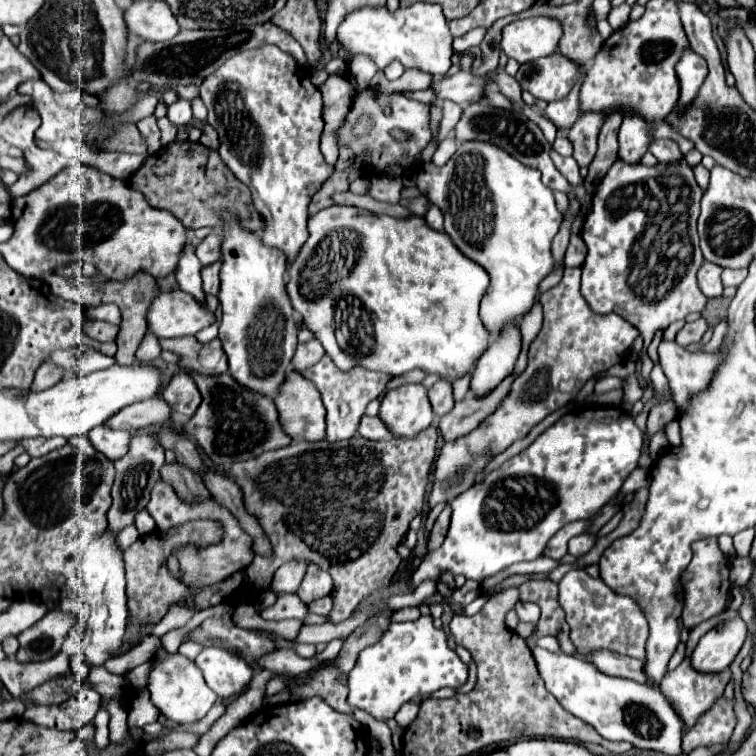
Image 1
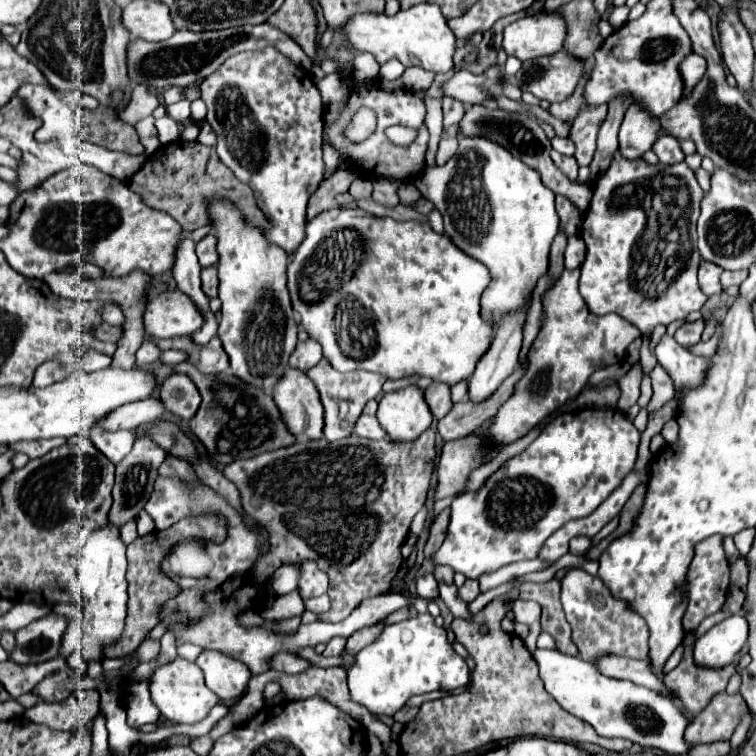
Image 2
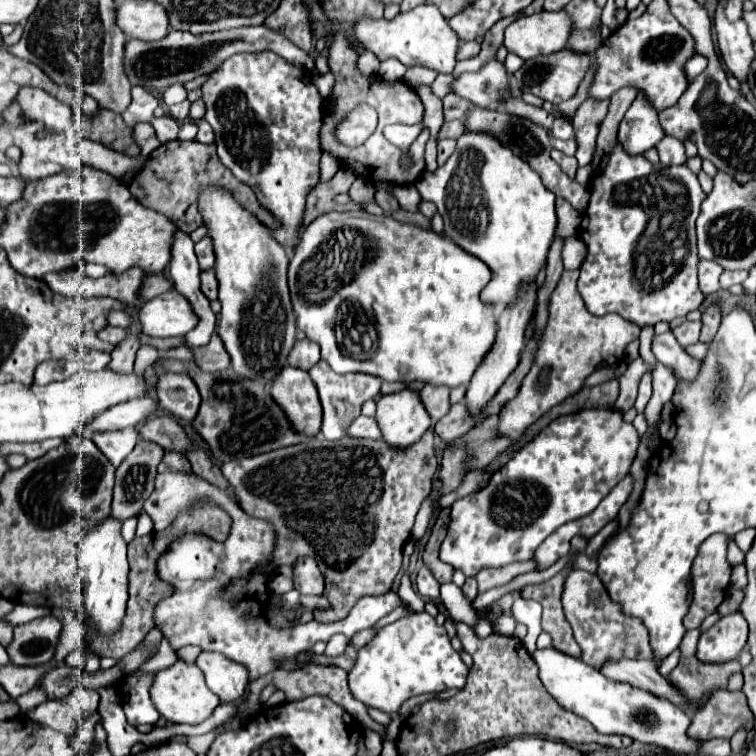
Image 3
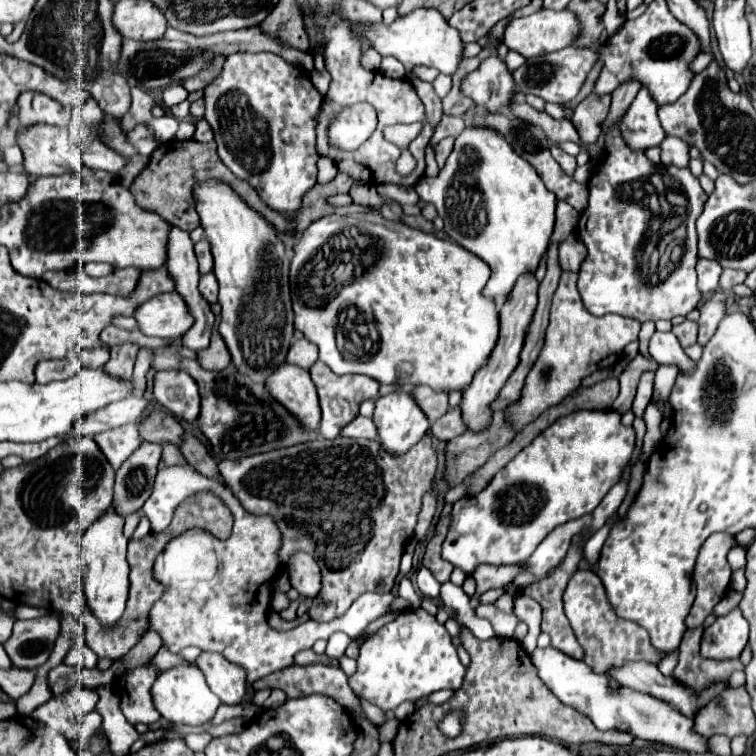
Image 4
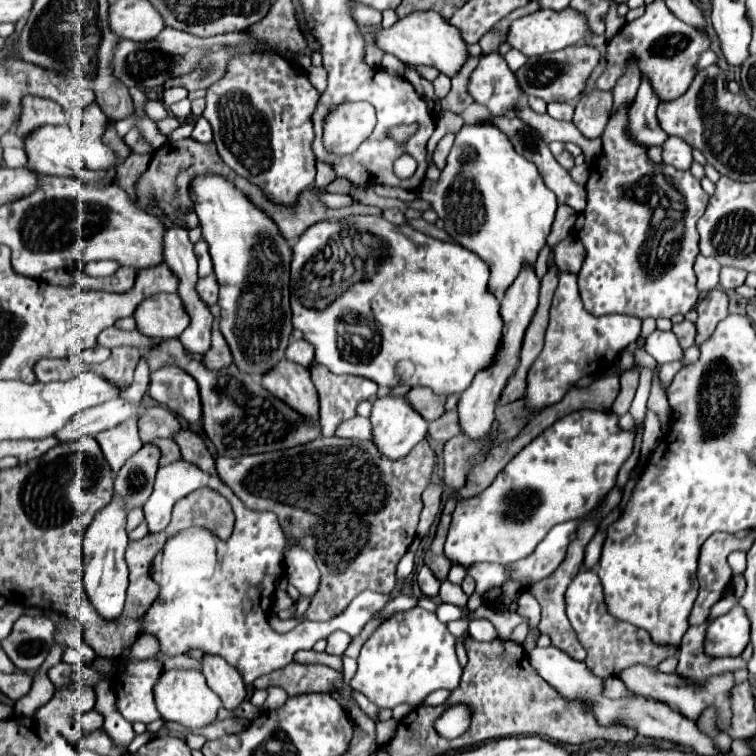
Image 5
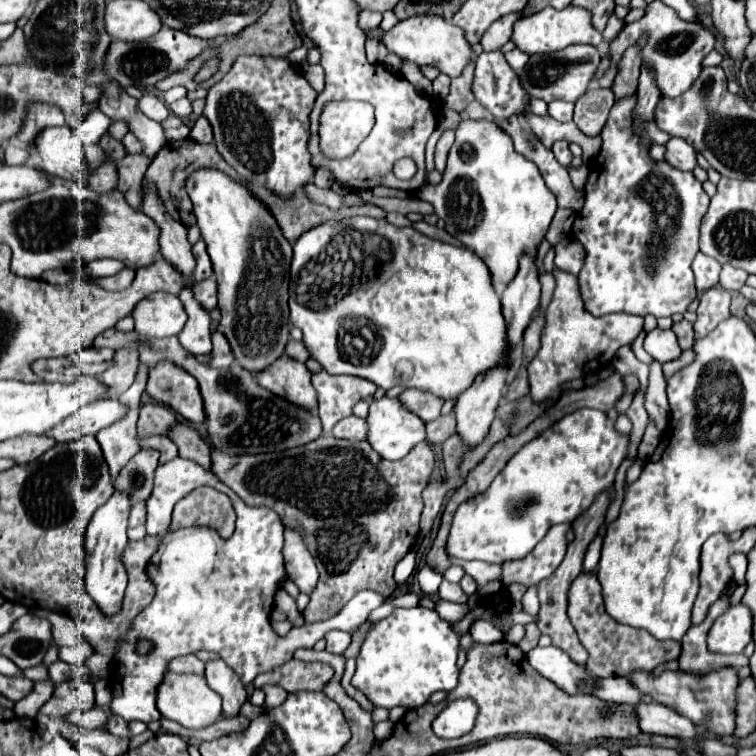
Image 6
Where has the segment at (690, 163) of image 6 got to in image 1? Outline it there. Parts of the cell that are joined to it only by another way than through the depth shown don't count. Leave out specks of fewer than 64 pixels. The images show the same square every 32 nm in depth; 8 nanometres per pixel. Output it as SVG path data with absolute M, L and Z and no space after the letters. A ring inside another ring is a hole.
M662 138L662 140L654 140L650 144L650 152L658 158L658 162L662 164L672 164L674 160L682 160L682 152L678 148L678 144L674 140L668 140L668 138Z

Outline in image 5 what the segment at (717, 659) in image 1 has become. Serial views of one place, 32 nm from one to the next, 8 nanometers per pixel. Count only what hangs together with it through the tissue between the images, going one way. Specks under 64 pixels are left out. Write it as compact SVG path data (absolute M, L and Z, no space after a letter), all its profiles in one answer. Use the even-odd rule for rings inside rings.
M736 604L728 614L716 618L706 632L706 652L710 656L738 656L750 642L750 620Z

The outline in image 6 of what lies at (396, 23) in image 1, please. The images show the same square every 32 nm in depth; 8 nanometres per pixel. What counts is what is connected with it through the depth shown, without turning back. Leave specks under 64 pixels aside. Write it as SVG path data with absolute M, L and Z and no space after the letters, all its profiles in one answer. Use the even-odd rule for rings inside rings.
M412 16L406 20L400 20L392 30L382 34L382 42L386 44L386 48L390 52L394 52L400 58L406 58L418 66L430 64L440 68L440 72L444 72L450 78L456 78L464 72L464 68L472 62L474 58L474 50L470 46L470 42L464 38L464 30L458 26L450 26L444 18L440 16Z

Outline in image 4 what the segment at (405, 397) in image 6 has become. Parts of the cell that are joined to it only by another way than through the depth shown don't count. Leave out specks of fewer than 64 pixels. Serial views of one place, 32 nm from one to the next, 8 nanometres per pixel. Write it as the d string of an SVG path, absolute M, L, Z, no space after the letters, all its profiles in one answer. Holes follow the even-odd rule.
M416 386L412 390L412 398L430 422L438 420L440 416L444 416L448 412L448 394L446 392L432 392L432 388L428 388L428 386Z

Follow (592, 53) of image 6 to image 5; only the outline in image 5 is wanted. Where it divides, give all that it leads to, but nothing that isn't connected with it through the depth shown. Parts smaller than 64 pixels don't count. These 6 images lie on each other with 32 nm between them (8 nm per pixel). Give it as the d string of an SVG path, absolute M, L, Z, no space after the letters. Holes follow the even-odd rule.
M576 44L576 46L568 46L564 50L558 50L558 52L530 58L516 72L516 78L520 82L520 88L528 96L538 96L546 102L572 102L584 92L586 82L598 62L600 62L600 52L594 46Z

